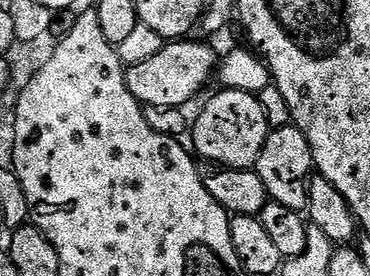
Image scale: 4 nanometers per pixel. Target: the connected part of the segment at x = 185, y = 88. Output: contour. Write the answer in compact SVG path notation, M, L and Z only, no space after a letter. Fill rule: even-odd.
M192 40L165 41L162 52L150 56L150 60L142 60L142 64L127 67L128 87L141 106L187 107L187 102L198 97L204 85L213 80L218 70L218 55L204 42L188 41Z

